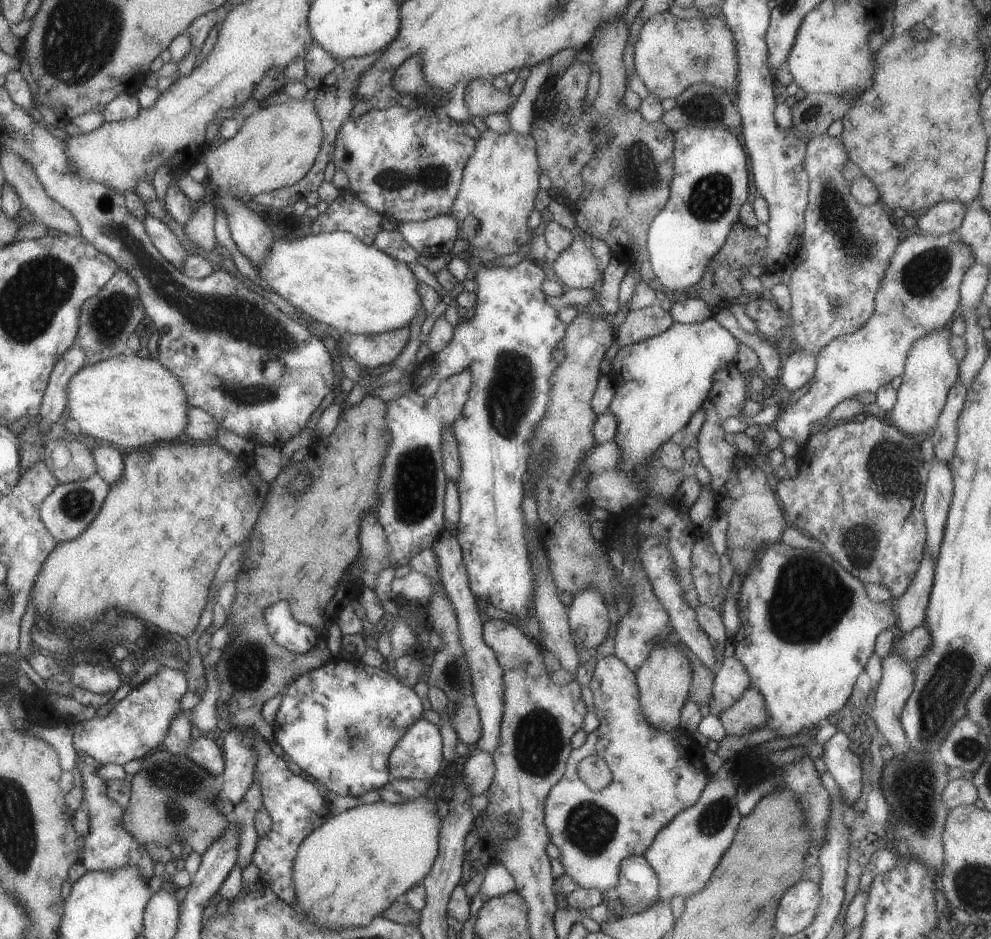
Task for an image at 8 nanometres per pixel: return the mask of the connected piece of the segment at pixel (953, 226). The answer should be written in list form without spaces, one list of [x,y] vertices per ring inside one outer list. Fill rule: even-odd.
[[[942,201],[917,216],[917,230],[928,235],[943,235],[958,231],[967,213],[960,201]]]

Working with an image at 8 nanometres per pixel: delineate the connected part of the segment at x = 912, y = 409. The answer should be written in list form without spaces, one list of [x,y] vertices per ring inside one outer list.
[[[950,326],[942,327],[921,336],[909,348],[903,381],[897,390],[897,401],[889,412],[888,421],[912,437],[924,432],[932,433],[950,389],[959,380],[959,362],[951,351],[951,336]]]

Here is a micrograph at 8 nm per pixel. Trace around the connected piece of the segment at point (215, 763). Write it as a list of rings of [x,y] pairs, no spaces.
[[[200,737],[193,739],[185,754],[213,777],[221,779],[225,771],[225,753],[214,740]]]

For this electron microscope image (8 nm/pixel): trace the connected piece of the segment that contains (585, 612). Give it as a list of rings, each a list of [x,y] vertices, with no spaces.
[[[589,587],[580,591],[571,602],[568,608],[569,625],[571,635],[578,650],[589,650],[590,653],[596,652],[598,646],[605,646],[608,628],[610,628],[610,618],[605,598],[597,589]]]

